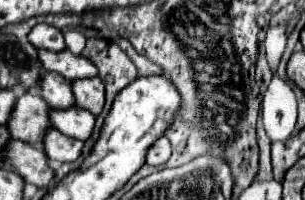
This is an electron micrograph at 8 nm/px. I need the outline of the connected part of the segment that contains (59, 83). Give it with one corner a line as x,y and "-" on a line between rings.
46,71
46,77
42,77
42,89
38,89
38,93
48,101
48,105
52,109
58,109
58,111
70,109
76,105
70,81
66,81
58,73

